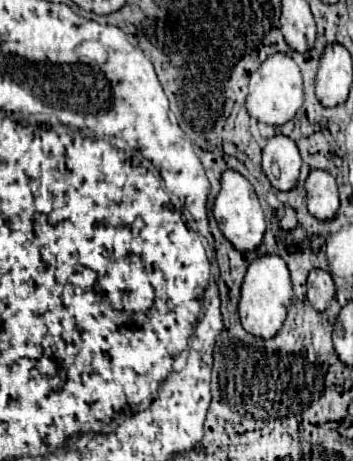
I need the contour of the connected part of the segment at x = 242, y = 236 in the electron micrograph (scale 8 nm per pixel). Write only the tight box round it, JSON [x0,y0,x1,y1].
[214,171,266,253]

